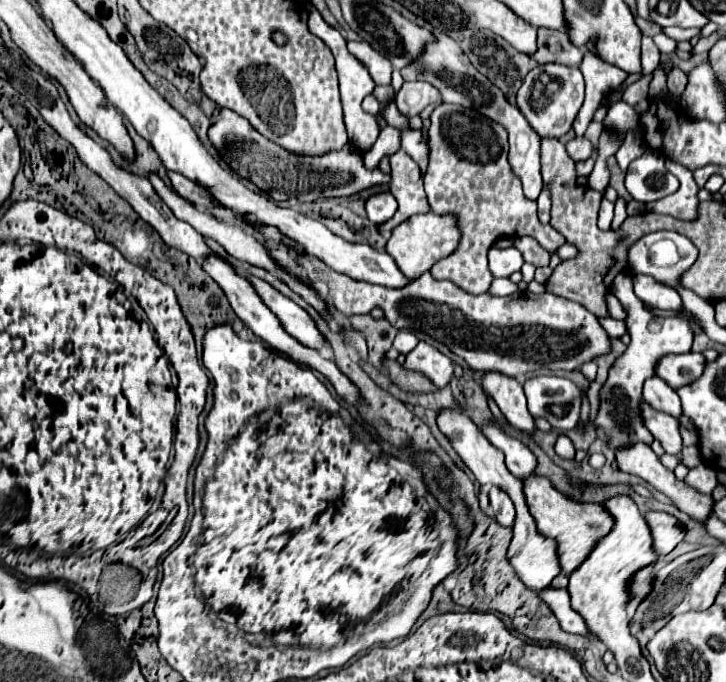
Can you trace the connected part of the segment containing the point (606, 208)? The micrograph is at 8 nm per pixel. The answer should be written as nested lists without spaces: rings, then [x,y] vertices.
[[[603,198],[601,202],[601,210],[599,210],[598,222],[602,230],[609,230],[611,227],[611,220],[613,220],[613,204],[609,200]]]

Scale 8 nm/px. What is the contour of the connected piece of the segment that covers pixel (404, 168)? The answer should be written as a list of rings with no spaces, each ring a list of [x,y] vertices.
[[[401,149],[390,157],[389,162],[391,166],[389,190],[399,202],[399,210],[389,222],[379,226],[383,238],[389,238],[391,230],[405,222],[407,218],[411,218],[413,214],[427,214],[431,210],[423,190],[423,174],[413,158]]]

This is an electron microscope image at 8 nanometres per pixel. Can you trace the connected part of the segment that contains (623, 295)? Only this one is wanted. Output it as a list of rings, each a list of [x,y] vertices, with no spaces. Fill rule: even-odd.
[[[619,274],[613,280],[611,292],[619,298],[623,310],[627,312],[625,326],[631,336],[631,344],[625,350],[625,354],[621,358],[617,358],[615,366],[609,372],[607,382],[601,388],[601,408],[599,408],[599,416],[597,416],[595,424],[599,430],[603,430],[611,438],[609,446],[615,450],[615,446],[629,446],[631,442],[647,442],[647,444],[653,442],[649,430],[641,422],[641,412],[639,412],[641,386],[643,386],[645,378],[655,374],[655,362],[659,362],[661,356],[685,354],[691,350],[693,330],[685,318],[651,316],[651,312],[643,306],[643,302],[633,292],[633,276],[631,274]]]

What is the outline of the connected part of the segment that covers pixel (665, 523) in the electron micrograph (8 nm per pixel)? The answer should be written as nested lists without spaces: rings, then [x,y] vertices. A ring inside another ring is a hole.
[[[647,512],[645,520],[653,534],[653,550],[659,556],[669,554],[685,536],[685,526],[667,512]]]

